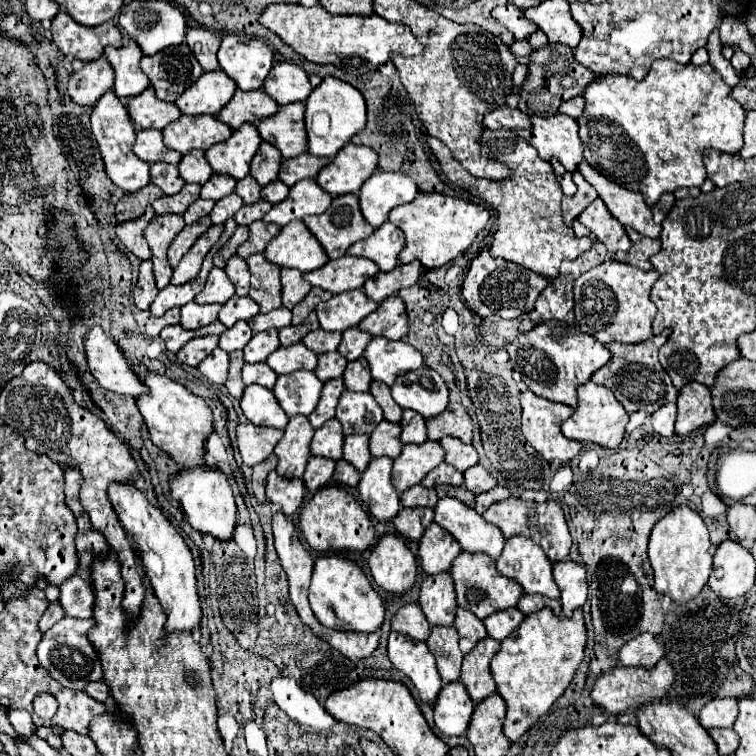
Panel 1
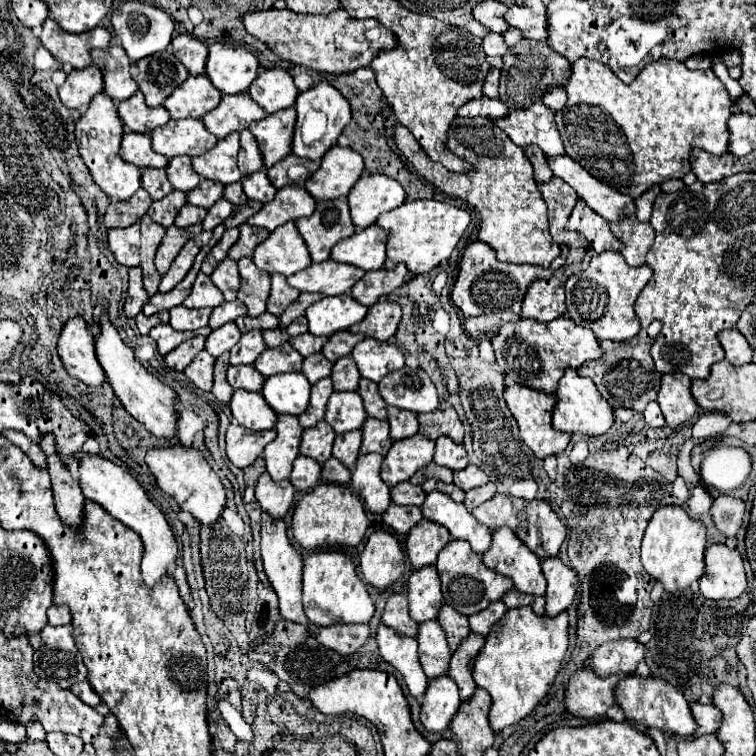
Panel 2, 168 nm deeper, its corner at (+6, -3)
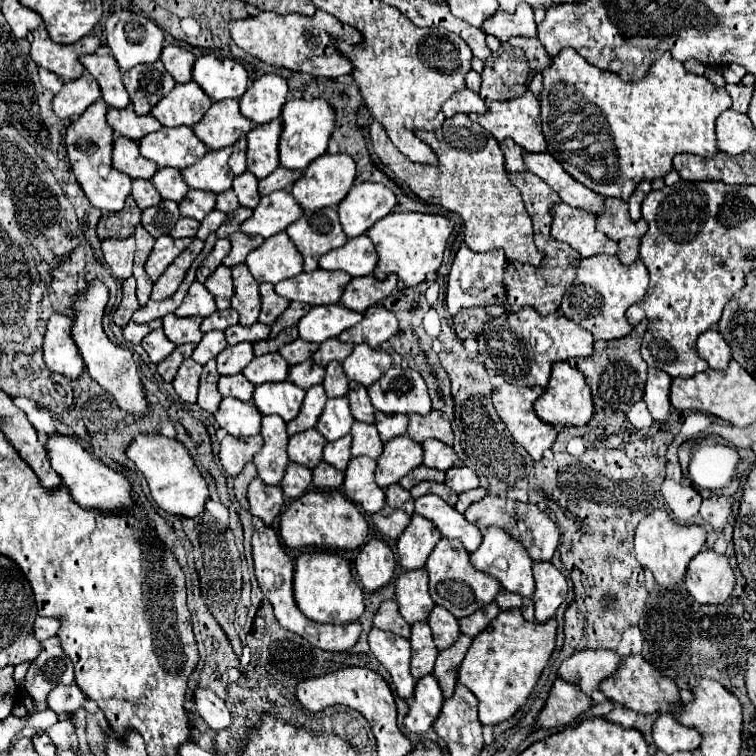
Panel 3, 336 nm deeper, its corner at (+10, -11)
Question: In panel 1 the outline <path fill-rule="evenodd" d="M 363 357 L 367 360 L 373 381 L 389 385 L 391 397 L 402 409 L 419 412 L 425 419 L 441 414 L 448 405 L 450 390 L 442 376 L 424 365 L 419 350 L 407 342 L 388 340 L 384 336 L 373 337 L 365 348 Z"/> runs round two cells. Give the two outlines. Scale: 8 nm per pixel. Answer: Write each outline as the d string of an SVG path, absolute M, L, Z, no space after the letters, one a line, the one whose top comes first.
M384 336L373 337L363 357L370 366L373 381L384 382L389 387L395 383L397 376L424 366L419 350L407 342L388 340Z
M427 365L397 376L390 390L391 397L400 408L419 412L425 419L438 416L449 403L450 390L446 382Z

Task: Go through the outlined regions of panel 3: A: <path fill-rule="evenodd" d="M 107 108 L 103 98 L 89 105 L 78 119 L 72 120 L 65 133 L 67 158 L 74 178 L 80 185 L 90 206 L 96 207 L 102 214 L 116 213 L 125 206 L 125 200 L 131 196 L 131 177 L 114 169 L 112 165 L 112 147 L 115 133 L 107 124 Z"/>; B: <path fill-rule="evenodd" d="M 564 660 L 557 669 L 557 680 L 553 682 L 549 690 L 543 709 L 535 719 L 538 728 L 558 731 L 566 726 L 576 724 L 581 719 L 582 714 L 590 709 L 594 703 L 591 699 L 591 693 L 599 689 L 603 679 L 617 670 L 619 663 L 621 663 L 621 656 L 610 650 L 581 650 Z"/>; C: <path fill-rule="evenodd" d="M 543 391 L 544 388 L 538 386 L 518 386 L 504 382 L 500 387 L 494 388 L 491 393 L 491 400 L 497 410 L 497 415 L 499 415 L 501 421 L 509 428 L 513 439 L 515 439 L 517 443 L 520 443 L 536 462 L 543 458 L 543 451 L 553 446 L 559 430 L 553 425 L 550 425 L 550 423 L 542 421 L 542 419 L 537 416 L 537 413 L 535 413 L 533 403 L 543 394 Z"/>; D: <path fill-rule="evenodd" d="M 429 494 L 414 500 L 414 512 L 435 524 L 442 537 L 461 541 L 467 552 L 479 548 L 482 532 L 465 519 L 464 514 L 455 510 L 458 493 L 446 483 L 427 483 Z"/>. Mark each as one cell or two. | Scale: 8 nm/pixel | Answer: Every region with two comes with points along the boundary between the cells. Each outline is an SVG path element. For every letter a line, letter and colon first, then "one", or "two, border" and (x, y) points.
A: one
B: two, border (557, 678), (560, 677), (565, 681), (571, 682), (590, 698)
C: one
D: two, border (429, 493), (437, 494), (454, 506)

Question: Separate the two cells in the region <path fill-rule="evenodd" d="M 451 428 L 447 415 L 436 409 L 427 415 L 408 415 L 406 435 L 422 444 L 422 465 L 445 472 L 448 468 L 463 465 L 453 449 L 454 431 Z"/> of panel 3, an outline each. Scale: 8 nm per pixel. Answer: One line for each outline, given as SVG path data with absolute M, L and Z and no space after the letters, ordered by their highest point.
M432 409L427 415L408 415L406 435L409 435L413 441L417 441L419 444L423 444L427 439L438 439L445 445L453 446L454 431L451 428L447 415L442 411Z
M427 439L422 444L423 464L426 467L447 471L448 468L462 466L462 461L453 446L445 445L438 439Z

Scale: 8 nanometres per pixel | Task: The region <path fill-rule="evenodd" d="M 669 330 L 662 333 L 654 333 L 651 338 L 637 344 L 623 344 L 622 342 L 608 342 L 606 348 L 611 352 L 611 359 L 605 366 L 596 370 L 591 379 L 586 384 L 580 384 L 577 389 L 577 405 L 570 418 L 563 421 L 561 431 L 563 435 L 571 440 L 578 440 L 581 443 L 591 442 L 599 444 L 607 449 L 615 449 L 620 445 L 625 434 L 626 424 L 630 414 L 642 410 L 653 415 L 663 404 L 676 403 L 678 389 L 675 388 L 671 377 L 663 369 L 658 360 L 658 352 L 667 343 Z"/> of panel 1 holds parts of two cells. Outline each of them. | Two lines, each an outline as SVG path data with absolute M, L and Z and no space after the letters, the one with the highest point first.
M664 330L637 344L608 342L606 348L611 352L611 359L605 366L596 370L590 380L609 388L629 415L637 410L653 415L663 404L676 403L678 389L658 360L658 352L661 346L667 343L668 335L669 330Z
M591 380L586 384L580 384L577 389L577 395L577 405L573 414L563 421L561 426L563 435L581 443L599 444L599 446L604 446L607 449L618 447L625 434L625 427L630 416L623 404L619 403L619 400L615 398L615 394L609 388L595 384Z

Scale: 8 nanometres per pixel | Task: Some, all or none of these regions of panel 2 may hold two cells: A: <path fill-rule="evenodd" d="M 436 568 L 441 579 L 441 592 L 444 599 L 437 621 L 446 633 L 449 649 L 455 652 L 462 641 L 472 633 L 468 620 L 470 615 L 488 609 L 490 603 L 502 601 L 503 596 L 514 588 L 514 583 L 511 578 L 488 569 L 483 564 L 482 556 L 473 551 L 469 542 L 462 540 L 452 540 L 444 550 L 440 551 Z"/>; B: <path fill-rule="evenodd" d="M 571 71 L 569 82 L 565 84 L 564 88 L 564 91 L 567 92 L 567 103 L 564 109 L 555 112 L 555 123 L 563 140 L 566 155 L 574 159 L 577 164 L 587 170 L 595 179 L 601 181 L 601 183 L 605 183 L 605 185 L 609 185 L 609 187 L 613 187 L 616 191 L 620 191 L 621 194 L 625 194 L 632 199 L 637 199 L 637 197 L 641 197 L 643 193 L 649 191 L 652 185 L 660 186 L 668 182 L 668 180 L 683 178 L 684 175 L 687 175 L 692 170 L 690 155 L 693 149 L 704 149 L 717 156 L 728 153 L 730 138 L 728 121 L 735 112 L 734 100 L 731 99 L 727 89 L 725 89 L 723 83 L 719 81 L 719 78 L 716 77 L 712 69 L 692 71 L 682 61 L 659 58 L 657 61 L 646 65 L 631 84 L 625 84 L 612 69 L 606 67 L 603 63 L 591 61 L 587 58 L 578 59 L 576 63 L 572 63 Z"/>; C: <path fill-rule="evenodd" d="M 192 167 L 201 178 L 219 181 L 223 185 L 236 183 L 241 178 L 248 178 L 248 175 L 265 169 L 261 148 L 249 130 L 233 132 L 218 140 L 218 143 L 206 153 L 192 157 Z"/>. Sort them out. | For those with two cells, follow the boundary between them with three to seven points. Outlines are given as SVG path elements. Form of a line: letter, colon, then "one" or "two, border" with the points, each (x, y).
A: two, border (444, 604), (449, 604), (468, 617)
B: one
C: two, border (240, 132), (237, 166), (242, 177)

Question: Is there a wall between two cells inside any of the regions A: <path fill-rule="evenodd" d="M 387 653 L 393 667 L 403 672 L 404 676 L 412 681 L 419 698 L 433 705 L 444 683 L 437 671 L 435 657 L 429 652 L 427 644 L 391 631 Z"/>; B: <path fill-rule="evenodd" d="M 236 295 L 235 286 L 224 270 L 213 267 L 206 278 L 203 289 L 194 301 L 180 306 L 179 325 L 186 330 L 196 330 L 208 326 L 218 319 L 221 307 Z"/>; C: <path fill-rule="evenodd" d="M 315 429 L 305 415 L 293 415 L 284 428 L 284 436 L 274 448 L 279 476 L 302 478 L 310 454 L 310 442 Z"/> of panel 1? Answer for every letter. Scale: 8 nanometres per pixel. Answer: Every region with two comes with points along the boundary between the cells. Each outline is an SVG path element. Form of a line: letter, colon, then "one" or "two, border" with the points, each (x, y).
A: one
B: two, border (194, 302), (202, 304), (215, 302), (221, 305)
C: one

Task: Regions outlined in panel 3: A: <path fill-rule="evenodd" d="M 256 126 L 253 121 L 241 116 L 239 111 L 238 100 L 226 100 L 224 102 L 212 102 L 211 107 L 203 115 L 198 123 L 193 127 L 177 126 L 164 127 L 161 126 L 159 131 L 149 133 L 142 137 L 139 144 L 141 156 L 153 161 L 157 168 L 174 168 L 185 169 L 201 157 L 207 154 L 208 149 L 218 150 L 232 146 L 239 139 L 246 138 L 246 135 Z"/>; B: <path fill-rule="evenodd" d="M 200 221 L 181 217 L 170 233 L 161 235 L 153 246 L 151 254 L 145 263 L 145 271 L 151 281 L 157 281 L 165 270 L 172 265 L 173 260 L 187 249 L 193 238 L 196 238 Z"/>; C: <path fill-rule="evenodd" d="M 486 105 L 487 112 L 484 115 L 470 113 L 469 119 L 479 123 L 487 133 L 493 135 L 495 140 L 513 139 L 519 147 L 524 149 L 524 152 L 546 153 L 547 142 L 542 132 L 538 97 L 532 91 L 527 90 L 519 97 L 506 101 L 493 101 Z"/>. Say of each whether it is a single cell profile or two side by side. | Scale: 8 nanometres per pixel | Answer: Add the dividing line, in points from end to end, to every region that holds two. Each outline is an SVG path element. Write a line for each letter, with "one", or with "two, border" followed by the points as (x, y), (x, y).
A: two, border (192, 128), (192, 132), (208, 148)
B: two, border (167, 234), (173, 238), (188, 237), (191, 240)
C: one

